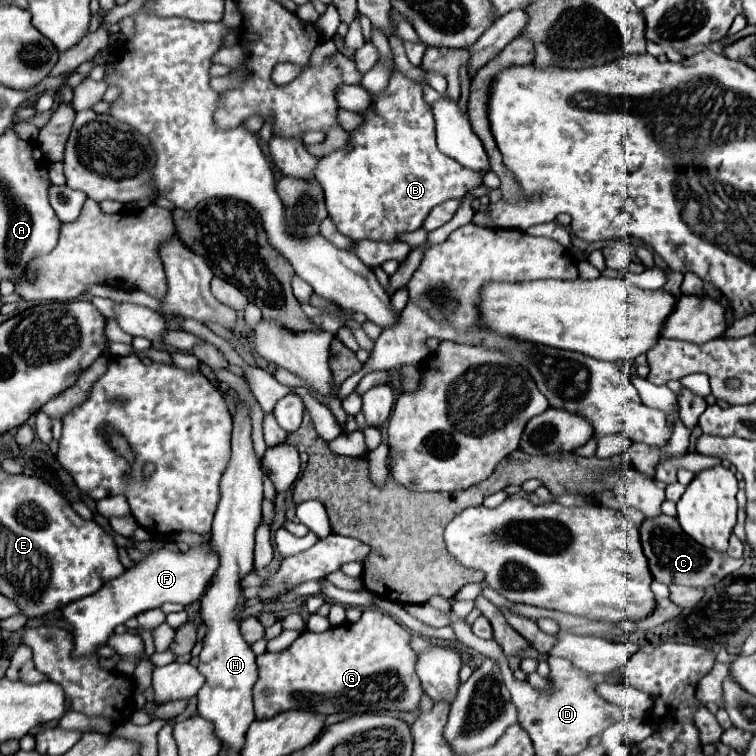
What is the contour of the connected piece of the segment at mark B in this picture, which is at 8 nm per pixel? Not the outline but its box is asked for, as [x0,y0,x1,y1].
[316,68,482,242]

